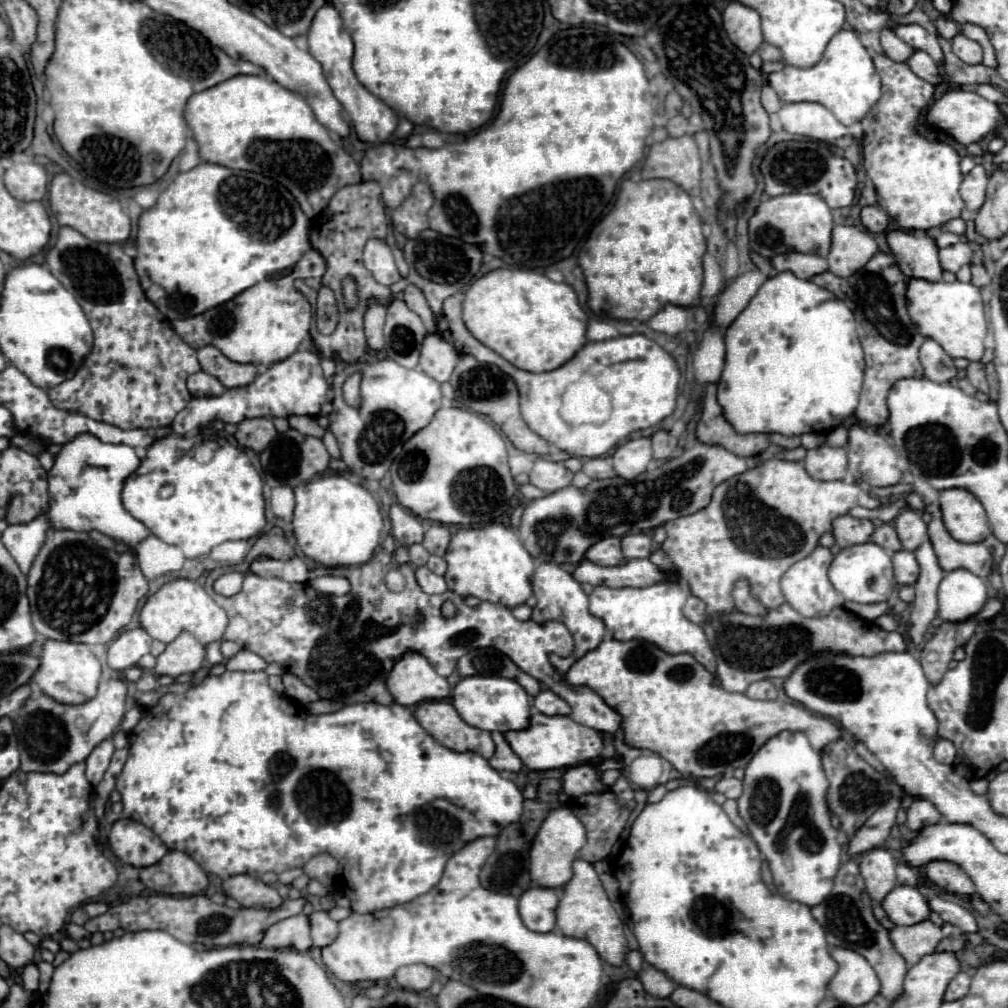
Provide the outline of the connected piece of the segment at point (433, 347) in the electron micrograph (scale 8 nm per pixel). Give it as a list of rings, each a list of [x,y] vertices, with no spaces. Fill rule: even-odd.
[[[425,334],[419,368],[435,378],[437,382],[447,382],[451,378],[451,372],[459,360],[459,352],[455,346],[447,340],[443,340],[439,334]]]

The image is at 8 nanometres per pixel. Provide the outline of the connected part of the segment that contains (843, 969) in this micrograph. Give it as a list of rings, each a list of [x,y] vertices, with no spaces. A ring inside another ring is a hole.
[[[831,948],[831,956],[839,968],[827,986],[829,996],[859,1006],[881,994],[881,980],[863,956],[849,948]]]

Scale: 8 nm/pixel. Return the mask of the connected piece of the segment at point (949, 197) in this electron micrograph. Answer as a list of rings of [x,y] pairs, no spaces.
[[[875,54],[873,64],[883,82],[881,100],[871,108],[871,112],[861,120],[863,126],[863,166],[871,182],[875,184],[881,206],[889,212],[891,218],[897,220],[901,228],[907,230],[929,230],[935,226],[943,226],[953,218],[959,218],[963,212],[963,200],[959,196],[959,184],[963,174],[959,170],[961,156],[957,150],[941,140],[929,140],[917,132],[917,120],[921,118],[923,108],[931,102],[935,88],[915,76],[909,64],[899,64],[889,60],[885,54]]]

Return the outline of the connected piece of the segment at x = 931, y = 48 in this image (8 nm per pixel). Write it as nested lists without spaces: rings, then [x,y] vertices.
[[[909,24],[909,26],[895,26],[893,32],[907,42],[909,46],[913,46],[915,50],[925,50],[937,64],[943,64],[943,52],[939,48],[939,42],[935,36],[927,34],[921,26],[917,24]]]

